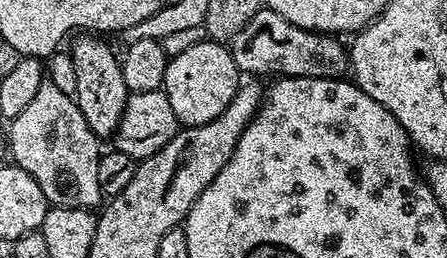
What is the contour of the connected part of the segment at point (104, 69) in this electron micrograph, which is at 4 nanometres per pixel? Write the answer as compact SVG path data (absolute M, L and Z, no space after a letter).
M86 32L68 47L72 68L76 68L76 99L89 128L99 140L109 139L120 124L128 91L124 84L124 72L119 55L105 42L105 37Z

